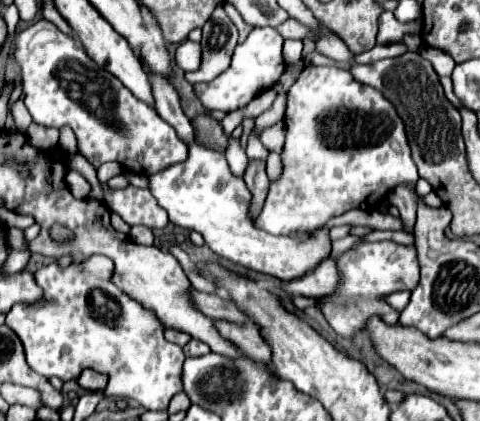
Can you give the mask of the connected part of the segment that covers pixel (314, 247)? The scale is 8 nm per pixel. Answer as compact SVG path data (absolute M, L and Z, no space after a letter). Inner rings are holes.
M151 75L153 97L157 101L157 113L175 127L177 135L187 144L189 157L181 163L175 163L155 175L149 175L149 191L157 199L157 203L169 213L169 221L177 227L191 229L203 235L205 243L213 253L223 259L229 259L245 269L273 275L281 281L291 281L305 275L309 269L317 267L323 257L331 251L331 241L327 231L317 231L307 241L295 241L291 237L275 237L253 225L247 217L251 193L245 187L245 181L235 177L229 171L225 155L211 151L203 145L195 143L193 127L189 117L183 113L181 103L177 101L177 91L163 77Z

